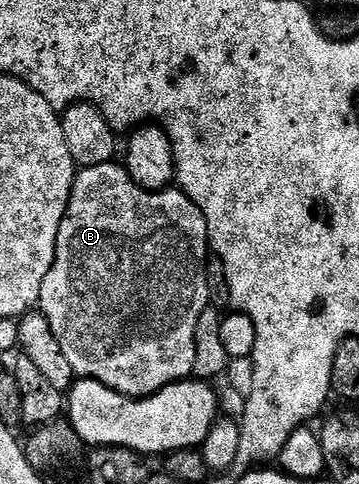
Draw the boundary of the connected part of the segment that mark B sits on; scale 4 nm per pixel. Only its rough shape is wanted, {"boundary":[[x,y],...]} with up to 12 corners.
{"boundary":[[80,167],[38,310],[77,376],[194,369],[206,217]]}

